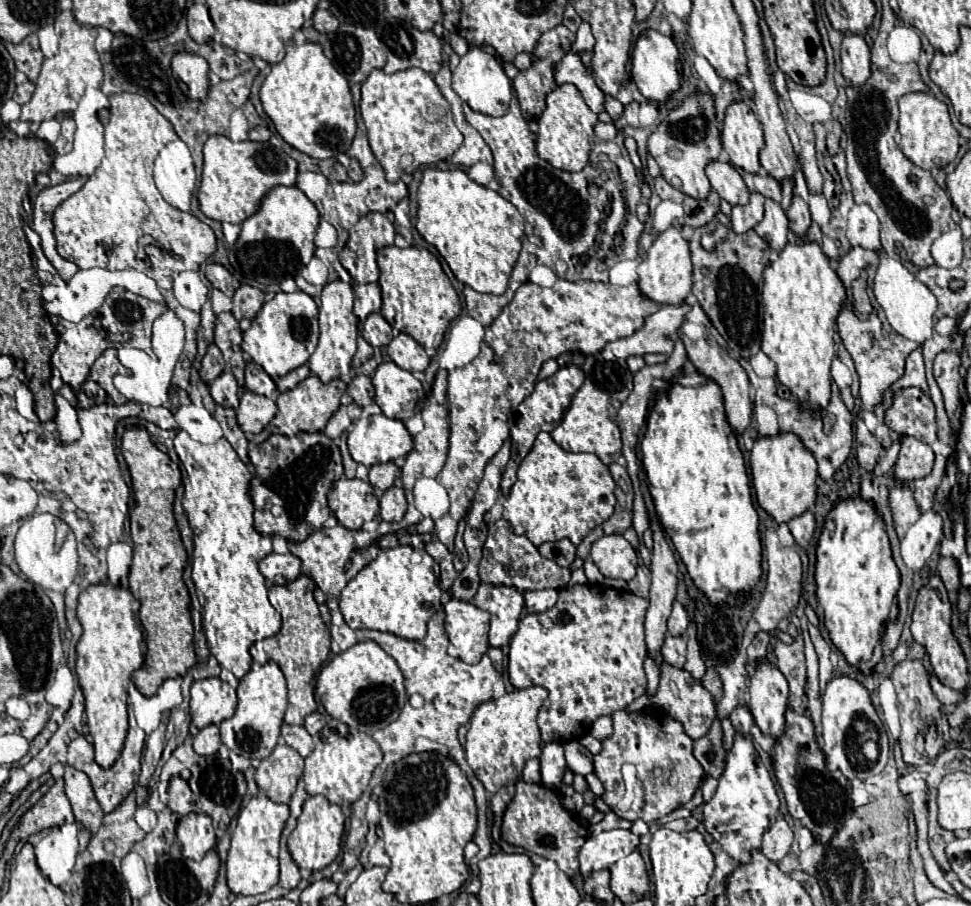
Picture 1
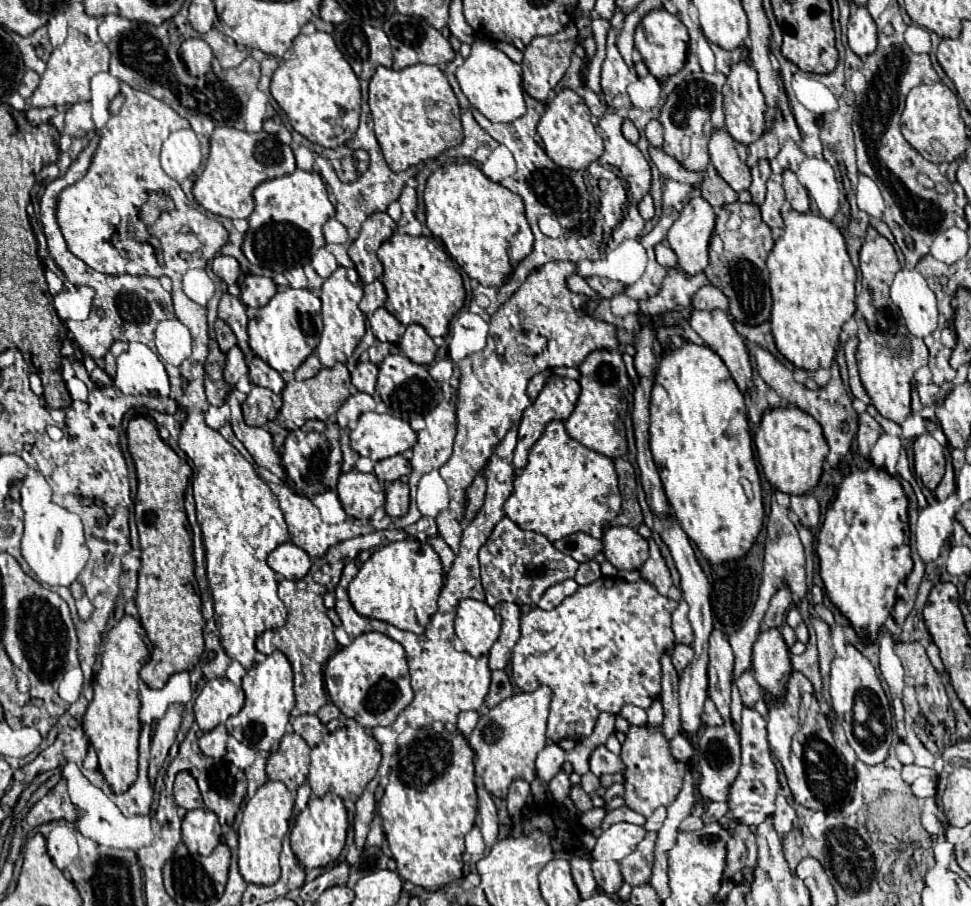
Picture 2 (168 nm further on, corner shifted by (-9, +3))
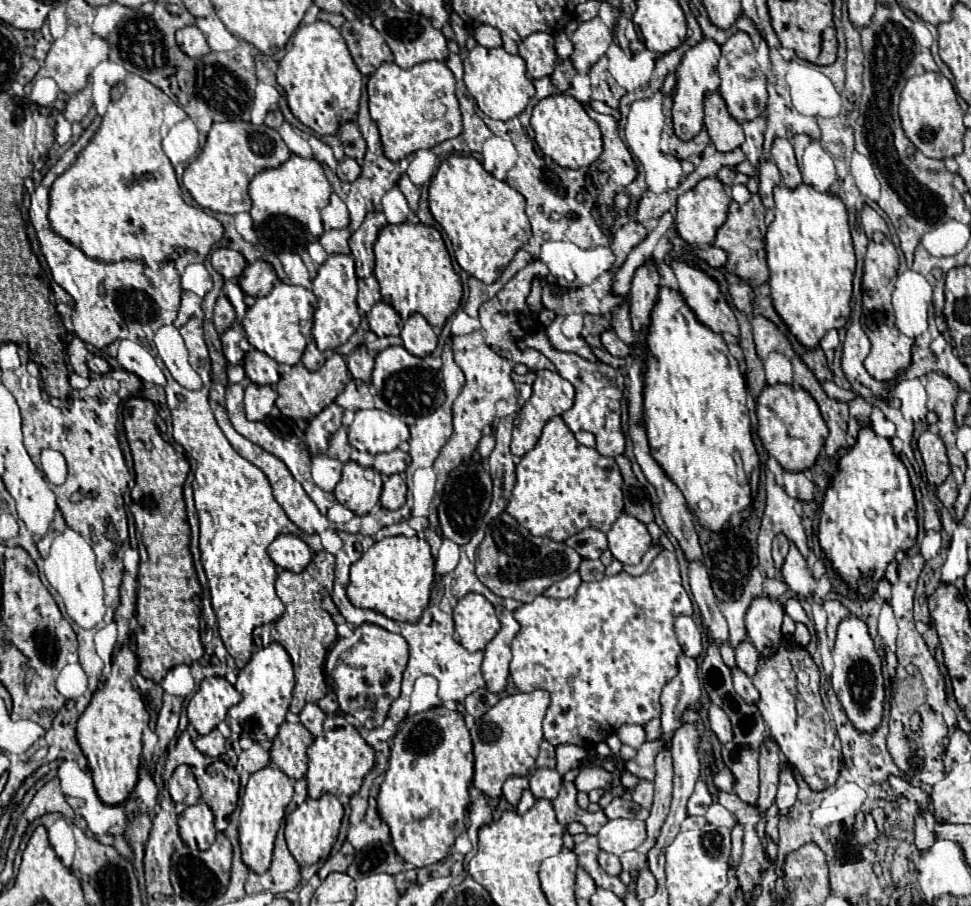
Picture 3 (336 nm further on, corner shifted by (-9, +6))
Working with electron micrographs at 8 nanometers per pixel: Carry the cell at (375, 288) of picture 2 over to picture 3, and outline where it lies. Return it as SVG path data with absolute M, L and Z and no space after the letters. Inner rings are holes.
M367 277L367 279L359 279L359 295L357 295L357 305L361 311L369 311L377 301L381 301L381 293L379 293L379 285L375 277Z

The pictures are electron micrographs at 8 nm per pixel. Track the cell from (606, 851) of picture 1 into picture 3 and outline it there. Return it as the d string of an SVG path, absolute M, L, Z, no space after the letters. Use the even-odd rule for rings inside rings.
M639 819L607 821L607 825L601 827L597 839L599 839L599 847L603 851L615 853L615 855L637 849L647 839L645 821L639 821Z

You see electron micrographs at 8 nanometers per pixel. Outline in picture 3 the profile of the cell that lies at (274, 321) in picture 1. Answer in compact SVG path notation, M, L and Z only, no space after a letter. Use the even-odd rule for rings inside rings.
M277 281L269 295L255 299L253 307L247 309L247 315L241 321L241 325L245 329L247 341L255 349L267 353L277 363L295 365L301 361L305 345L311 339L315 309L317 309L317 297L313 295L313 291Z

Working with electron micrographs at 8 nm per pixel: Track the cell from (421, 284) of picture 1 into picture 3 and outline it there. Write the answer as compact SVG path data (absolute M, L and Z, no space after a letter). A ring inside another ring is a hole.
M385 225L375 243L373 275L379 281L383 301L393 305L403 321L413 313L421 313L431 325L443 327L461 303L463 287L459 275L453 271L452 259L441 233L431 225Z

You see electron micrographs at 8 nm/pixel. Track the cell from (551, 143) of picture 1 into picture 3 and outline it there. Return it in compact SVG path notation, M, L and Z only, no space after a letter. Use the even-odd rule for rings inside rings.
M563 93L545 97L533 107L531 127L535 131L535 143L539 145L539 149L561 167L567 167L567 169L587 167L603 151L599 125L585 113L583 105L577 99L567 97Z

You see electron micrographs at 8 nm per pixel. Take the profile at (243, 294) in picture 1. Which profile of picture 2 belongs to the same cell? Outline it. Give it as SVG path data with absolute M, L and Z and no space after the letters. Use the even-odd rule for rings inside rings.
M253 274L245 276L245 280L239 288L241 288L241 300L249 308L261 308L277 292L277 286L271 278L253 276Z

